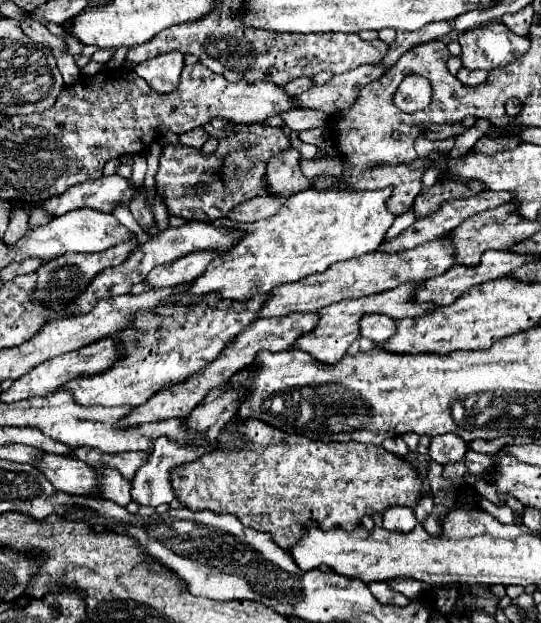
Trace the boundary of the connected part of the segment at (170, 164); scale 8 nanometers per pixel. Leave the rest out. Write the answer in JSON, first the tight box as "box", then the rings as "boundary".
{"box":[156,124,290,220],"boundary":[[[236,124],[234,134],[218,140],[218,148],[212,154],[204,154],[202,150],[192,150],[180,144],[166,144],[156,174],[156,194],[162,198],[170,214],[180,216],[184,220],[226,218],[234,206],[248,202],[254,196],[264,196],[268,192],[268,160],[288,148],[290,140],[282,132],[282,128],[272,128],[264,124]]]}

